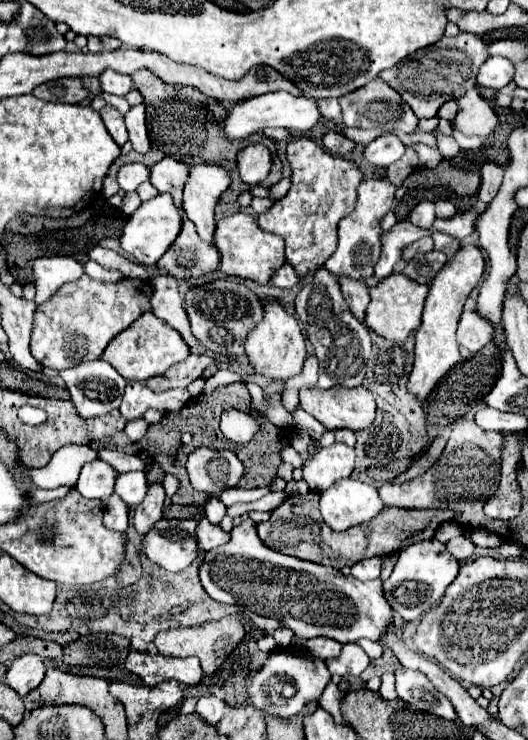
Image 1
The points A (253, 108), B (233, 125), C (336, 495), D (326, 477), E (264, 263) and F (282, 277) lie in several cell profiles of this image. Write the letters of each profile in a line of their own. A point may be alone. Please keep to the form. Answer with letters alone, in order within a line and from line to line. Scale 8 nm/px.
A B
C
D
E
F

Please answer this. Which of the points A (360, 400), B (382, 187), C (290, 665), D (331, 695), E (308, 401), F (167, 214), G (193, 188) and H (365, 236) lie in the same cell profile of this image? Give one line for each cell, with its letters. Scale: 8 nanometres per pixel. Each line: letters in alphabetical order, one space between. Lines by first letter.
A E
B H
C
D
F
G

